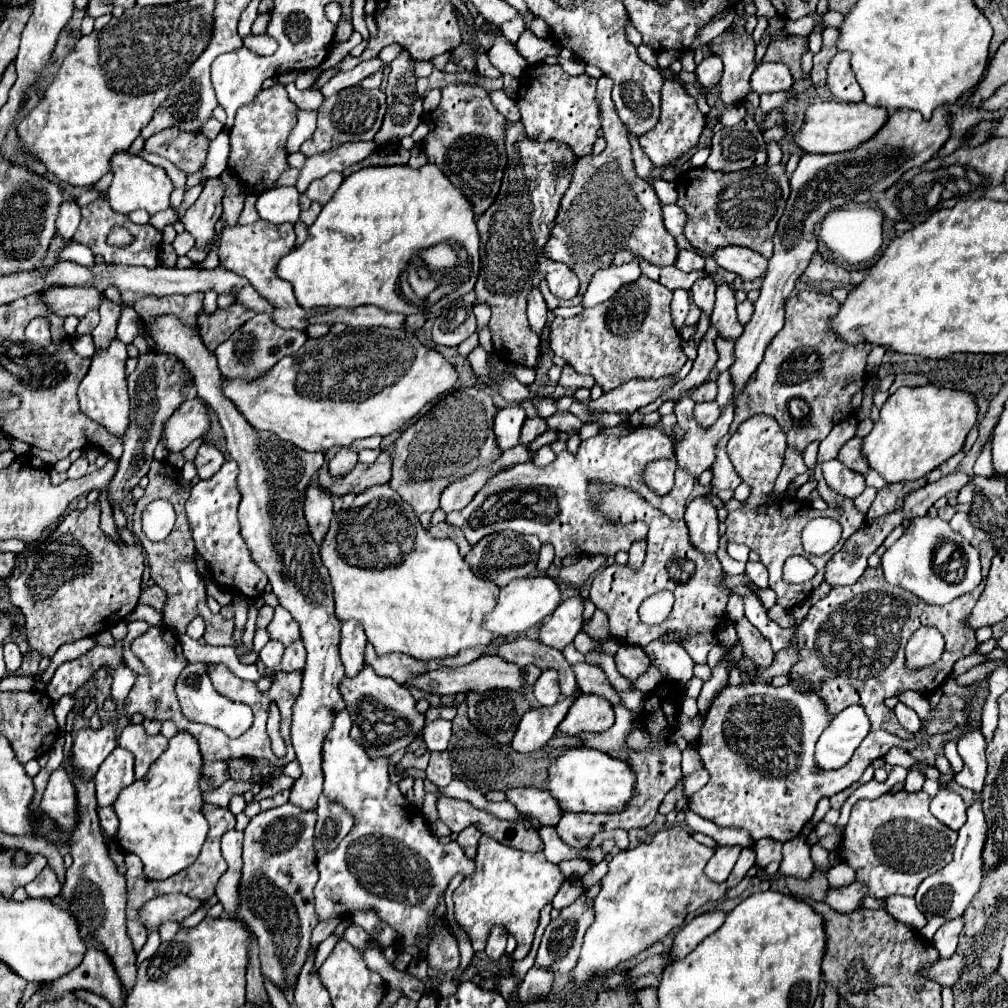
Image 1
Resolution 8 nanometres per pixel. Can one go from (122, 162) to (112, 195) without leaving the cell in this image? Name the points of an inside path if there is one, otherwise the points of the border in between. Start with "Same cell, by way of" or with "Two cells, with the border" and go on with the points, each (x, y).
Same cell, by way of (121, 178)

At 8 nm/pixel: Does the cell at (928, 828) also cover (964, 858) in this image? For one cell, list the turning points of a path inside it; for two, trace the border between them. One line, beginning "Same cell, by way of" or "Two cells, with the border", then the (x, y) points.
Two cells, with the border (914, 897), (919, 886), (929, 876), (936, 874), (942, 867), (953, 861), (958, 831)

